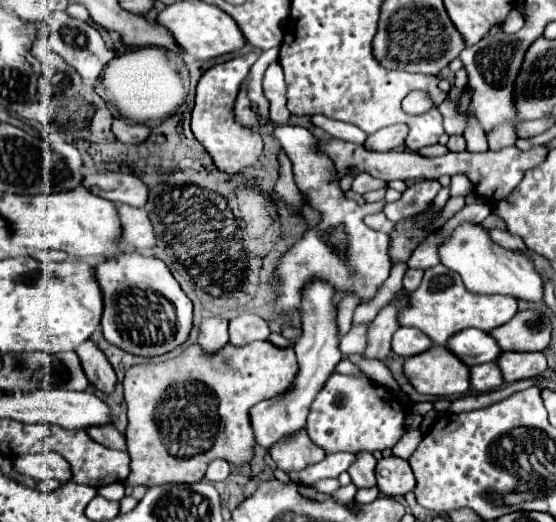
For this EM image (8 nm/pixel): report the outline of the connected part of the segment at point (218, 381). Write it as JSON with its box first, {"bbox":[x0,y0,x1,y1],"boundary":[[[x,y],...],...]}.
{"bbox":[123,341,297,485],"boundary":[[[253,341],[243,347],[225,345],[209,357],[197,343],[185,347],[177,357],[167,361],[149,361],[127,369],[123,379],[127,403],[127,453],[131,455],[129,485],[161,485],[161,483],[195,483],[201,481],[209,461],[215,457],[231,463],[247,463],[253,457],[255,437],[249,425],[249,409],[263,399],[285,393],[297,375],[297,359],[293,347],[275,347],[269,341]]]}

